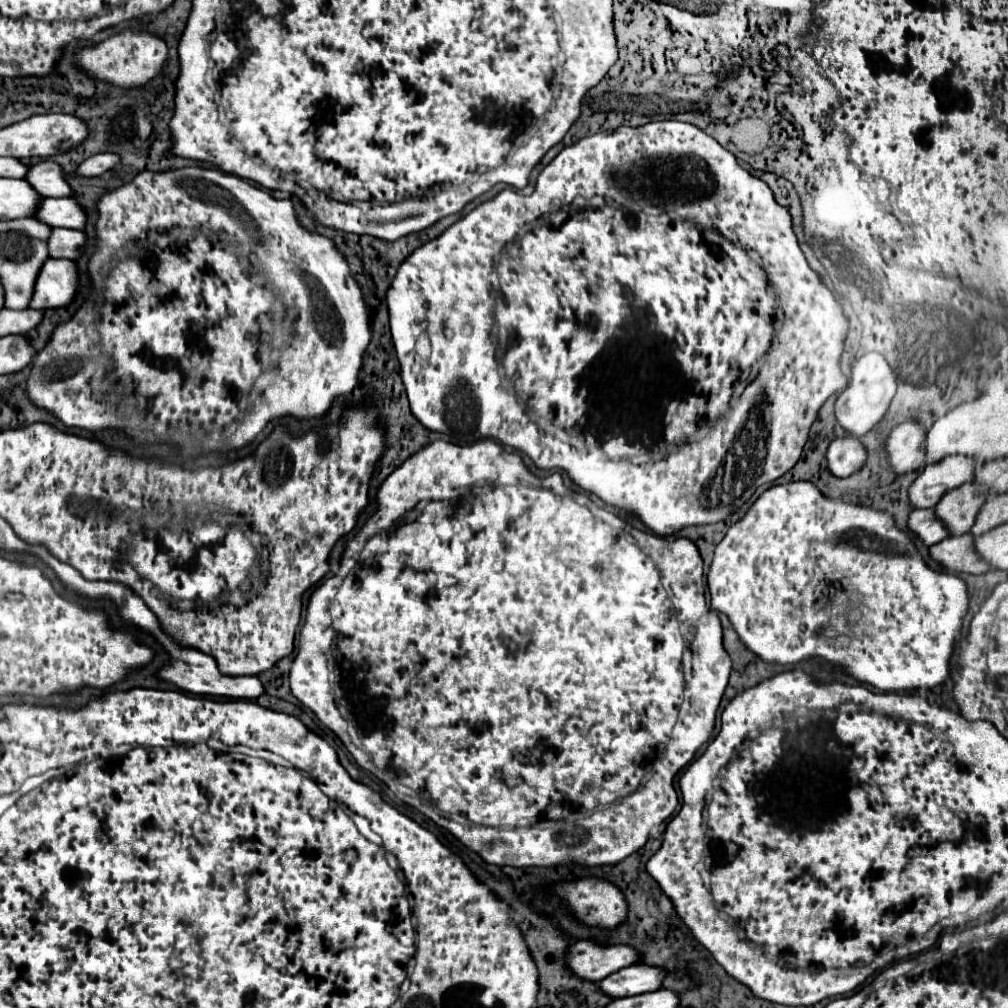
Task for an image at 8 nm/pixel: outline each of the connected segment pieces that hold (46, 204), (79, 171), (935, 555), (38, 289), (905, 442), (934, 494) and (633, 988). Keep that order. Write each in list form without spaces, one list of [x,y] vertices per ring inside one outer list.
[[[73,197],[43,199],[35,209],[33,217],[49,227],[65,227],[65,229],[85,227],[85,213]]]
[[[99,153],[99,155],[93,155],[93,157],[85,159],[85,161],[75,169],[75,175],[81,175],[81,177],[97,177],[97,175],[113,169],[117,163],[119,163],[119,157],[117,157],[117,155]]]
[[[971,535],[943,539],[929,547],[929,557],[951,573],[987,573],[989,567],[973,551],[973,539]]]
[[[47,259],[37,275],[29,309],[57,309],[71,303],[77,289],[77,265],[63,259]]]
[[[917,421],[899,423],[887,433],[887,437],[883,439],[883,449],[887,453],[887,465],[893,473],[907,473],[911,471],[911,467],[915,467],[915,459],[919,459],[919,443],[923,443],[923,435],[925,431]]]
[[[947,457],[943,463],[935,467],[927,467],[909,487],[907,499],[911,509],[931,509],[935,503],[951,489],[967,483],[971,479],[971,471],[975,471],[979,463],[971,463],[971,459]]]
[[[635,963],[629,967],[623,967],[621,971],[597,981],[595,985],[611,999],[621,999],[621,997],[631,997],[631,995],[641,995],[649,991],[657,991],[663,981],[663,971],[655,967],[647,967],[643,963]]]

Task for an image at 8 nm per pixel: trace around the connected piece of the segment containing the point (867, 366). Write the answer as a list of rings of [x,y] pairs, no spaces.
[[[865,353],[863,357],[855,359],[851,365],[851,379],[845,391],[841,391],[835,399],[835,417],[837,423],[849,433],[849,435],[863,435],[867,431],[871,431],[885,415],[893,395],[897,389],[897,381],[895,375],[889,367],[889,363],[885,361],[885,357],[881,353]]]

